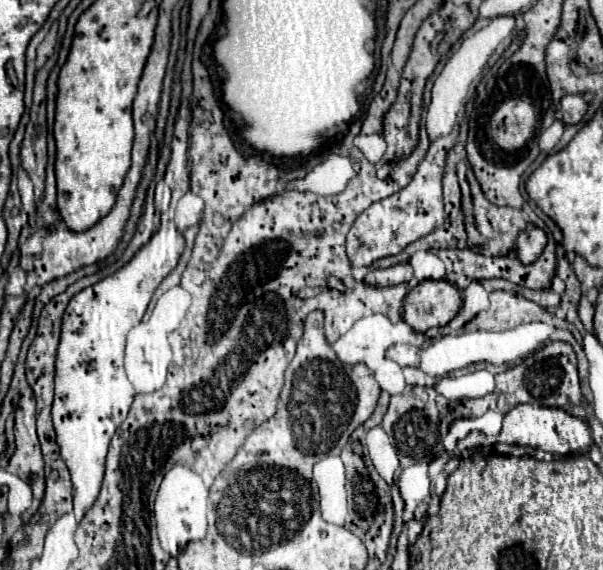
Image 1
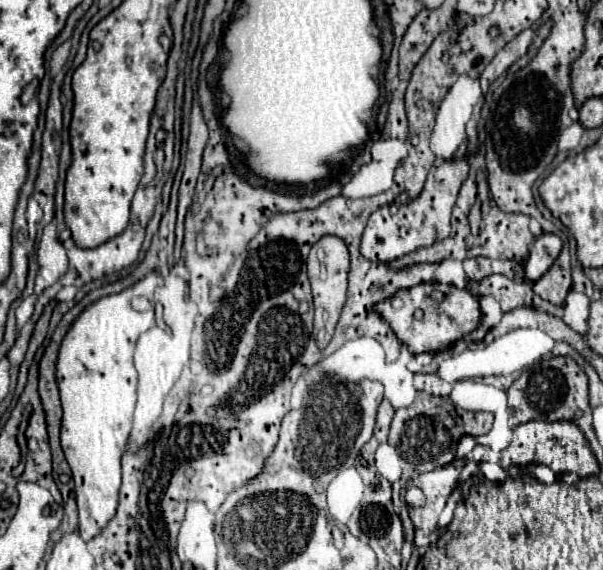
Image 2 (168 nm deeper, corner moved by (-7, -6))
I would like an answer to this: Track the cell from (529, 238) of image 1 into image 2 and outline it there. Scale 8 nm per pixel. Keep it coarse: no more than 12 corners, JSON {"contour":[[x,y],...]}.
{"contour":[[541,234],[531,246],[525,276],[539,280],[561,252],[561,238]]}

